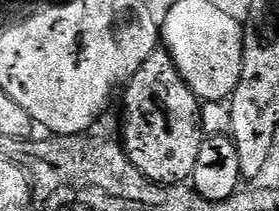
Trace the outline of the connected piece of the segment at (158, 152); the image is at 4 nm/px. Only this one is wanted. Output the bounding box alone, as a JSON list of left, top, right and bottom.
[121,50,203,184]

